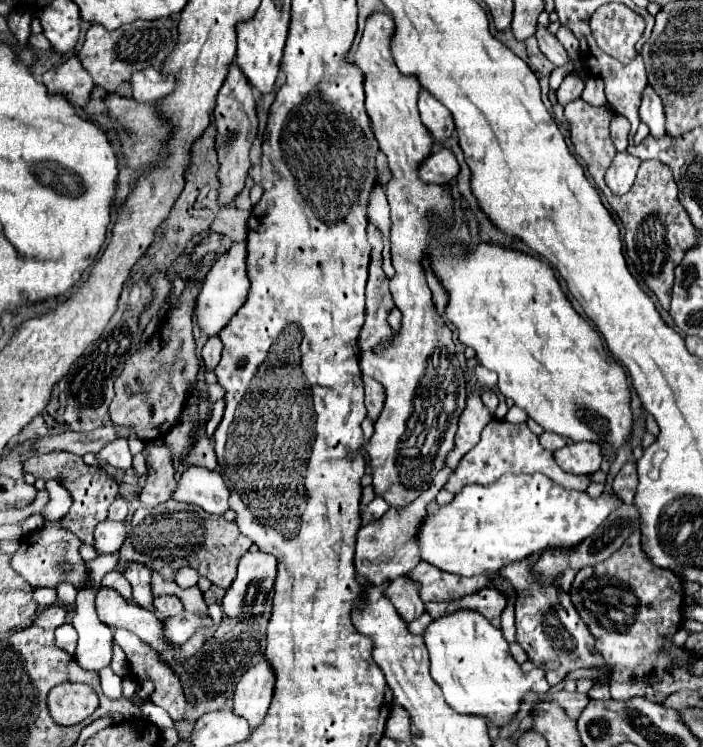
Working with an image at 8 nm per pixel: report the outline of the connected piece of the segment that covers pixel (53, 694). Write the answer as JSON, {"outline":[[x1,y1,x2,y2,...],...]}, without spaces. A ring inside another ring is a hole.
{"outline":[[60,684,50,690,46,704,57,724,72,726,92,715,99,706,99,699,86,684]]}

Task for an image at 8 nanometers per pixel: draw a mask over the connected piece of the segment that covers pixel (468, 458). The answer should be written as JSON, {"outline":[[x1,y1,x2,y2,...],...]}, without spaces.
{"outline":[[490,422,482,430,480,442,452,470,452,474,450,474,450,478,448,478,444,488,448,492,452,492,452,494,458,494,464,484,488,486,488,484,496,482,506,472,510,472,510,474,534,474,534,472,540,472,540,474,548,476,554,484,560,484,566,490,586,490,586,486,590,484,590,480,586,476,576,476,576,474,564,472,554,462,554,456,540,446,538,436,534,432,530,432,530,428,526,424]]}

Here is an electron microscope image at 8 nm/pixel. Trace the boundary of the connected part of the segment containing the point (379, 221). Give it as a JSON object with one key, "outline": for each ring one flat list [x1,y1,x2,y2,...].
{"outline":[[376,184,370,196,370,208,368,208,368,220,370,224,378,226,378,230,384,236,384,273,388,278,394,276,394,268,390,264,390,210,388,210,388,200,384,194,382,184]]}

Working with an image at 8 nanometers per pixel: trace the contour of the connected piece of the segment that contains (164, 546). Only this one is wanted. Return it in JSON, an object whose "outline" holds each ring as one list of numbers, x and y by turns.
{"outline":[[166,500,154,508,138,508,130,520,128,534,132,540,126,536,120,548,120,572,124,570,124,562,144,562,158,570,166,580,172,580,174,570,180,566,192,566,200,576,206,576,212,584,224,590,232,584,232,564,238,564,252,546,252,542,240,534,236,522,176,500]]}

